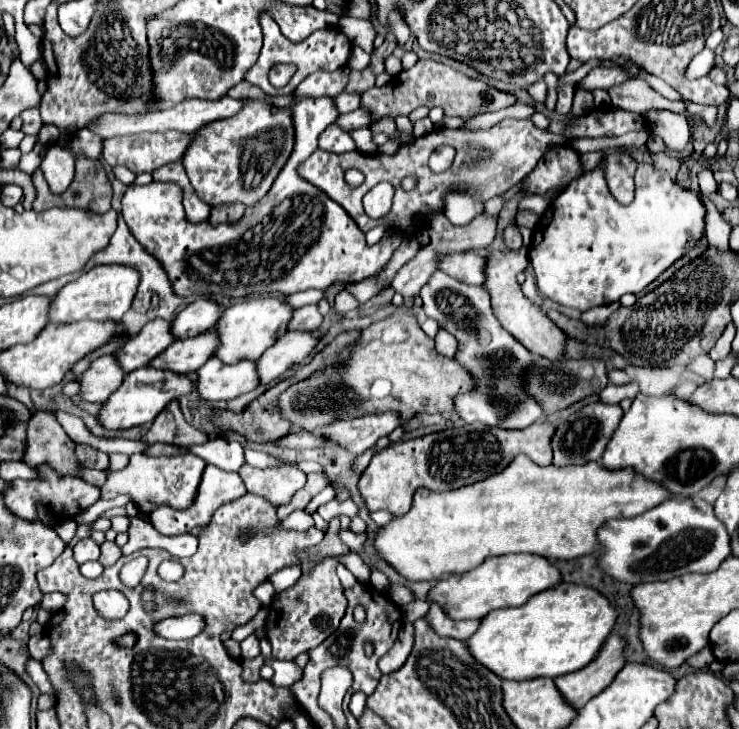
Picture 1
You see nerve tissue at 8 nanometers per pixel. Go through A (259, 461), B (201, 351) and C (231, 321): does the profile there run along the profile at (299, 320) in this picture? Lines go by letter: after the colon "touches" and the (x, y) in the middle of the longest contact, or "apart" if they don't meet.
A: apart
B: apart
C: touches (291, 318)

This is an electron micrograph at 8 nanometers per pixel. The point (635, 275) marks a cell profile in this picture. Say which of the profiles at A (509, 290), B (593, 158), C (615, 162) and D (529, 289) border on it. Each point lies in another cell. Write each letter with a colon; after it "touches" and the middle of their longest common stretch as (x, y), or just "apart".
A: touches (528, 257)
B: touches (592, 169)
C: touches (610, 190)
D: touches (535, 284)

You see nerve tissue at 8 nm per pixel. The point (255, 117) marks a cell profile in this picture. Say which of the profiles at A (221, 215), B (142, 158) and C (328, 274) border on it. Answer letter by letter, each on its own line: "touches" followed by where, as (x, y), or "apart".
A: touches (230, 203)
B: touches (187, 147)
C: touches (283, 165)

